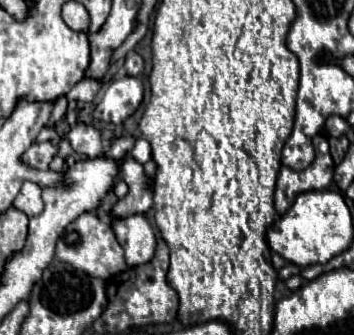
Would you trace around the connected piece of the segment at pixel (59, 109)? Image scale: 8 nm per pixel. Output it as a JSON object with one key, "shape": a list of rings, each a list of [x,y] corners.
{"shape":[[[65,95],[56,99],[56,101],[53,103],[53,111],[49,122],[47,123],[47,127],[54,127],[55,124],[66,114],[68,103],[69,102]]]}

